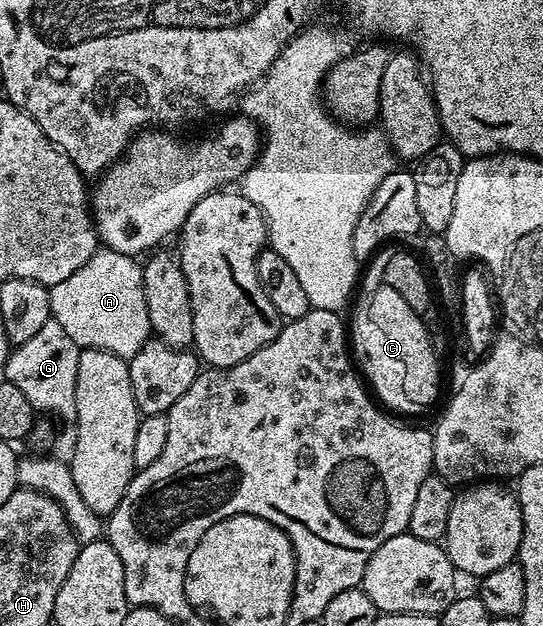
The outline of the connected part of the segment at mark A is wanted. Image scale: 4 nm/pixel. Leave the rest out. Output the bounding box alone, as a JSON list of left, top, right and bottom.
[48,247,150,358]

